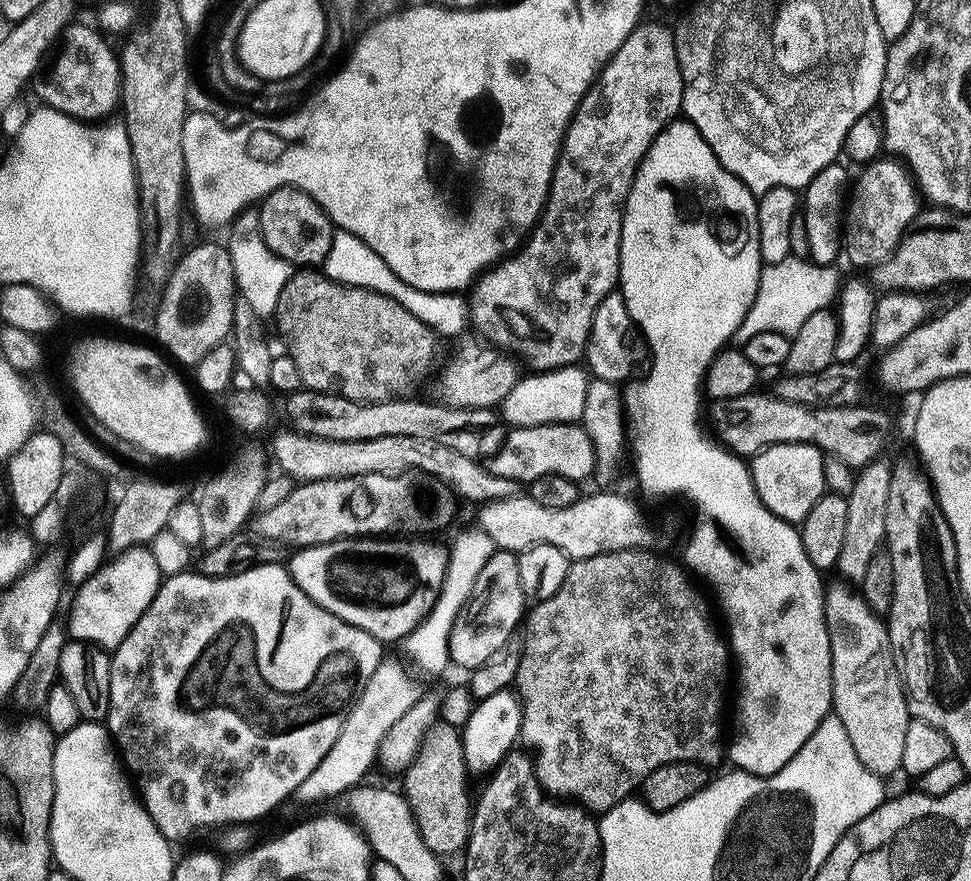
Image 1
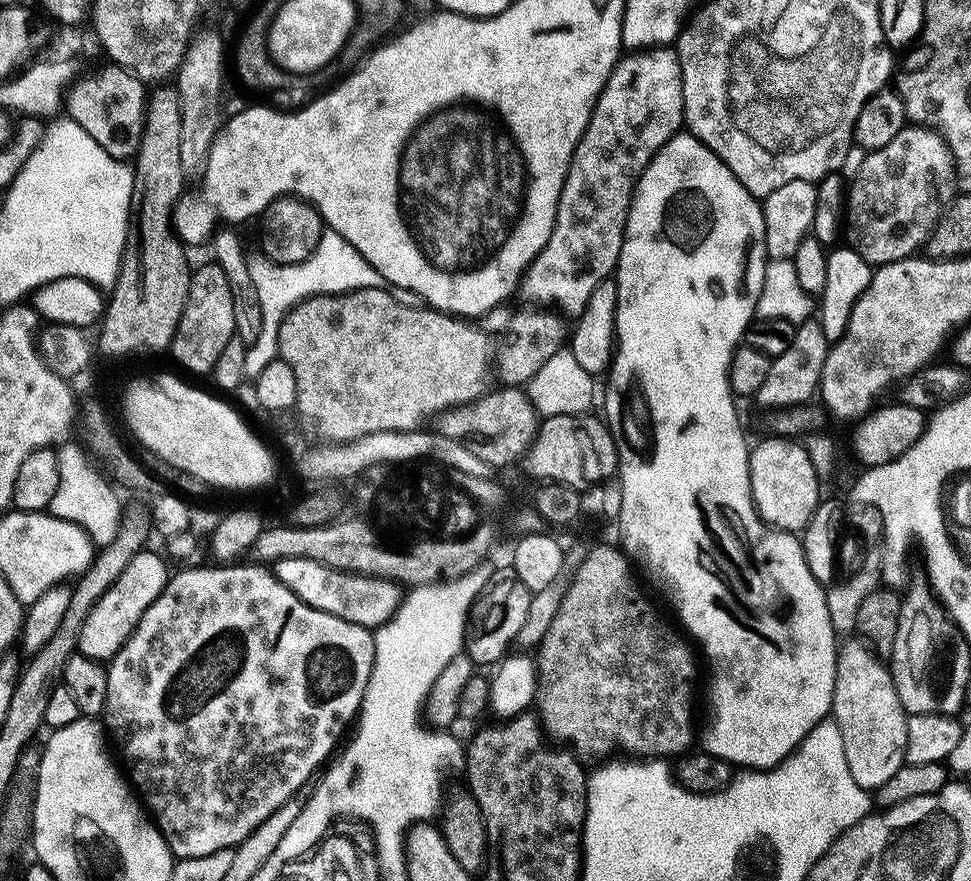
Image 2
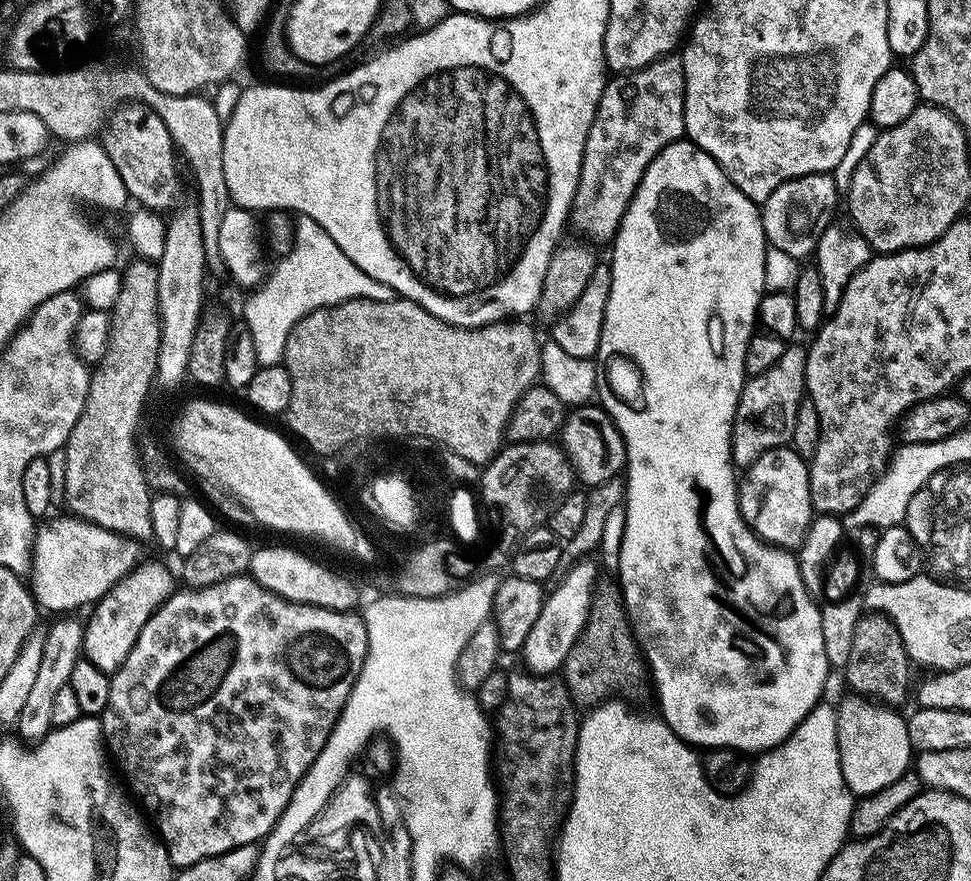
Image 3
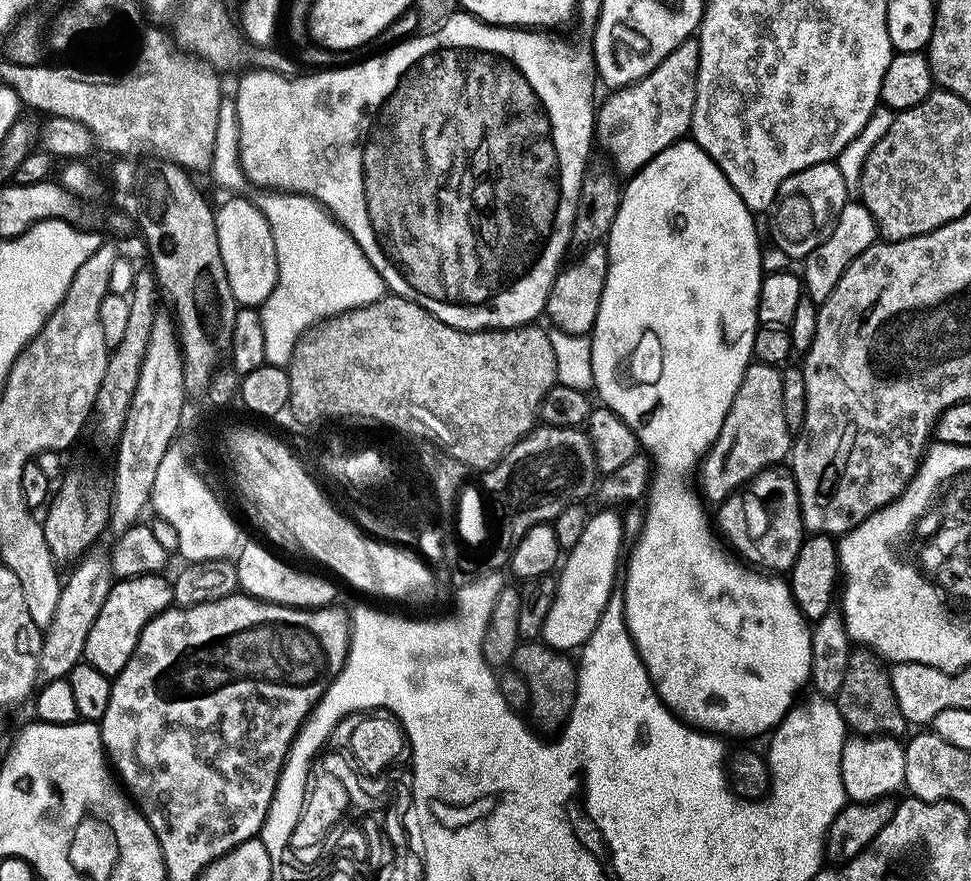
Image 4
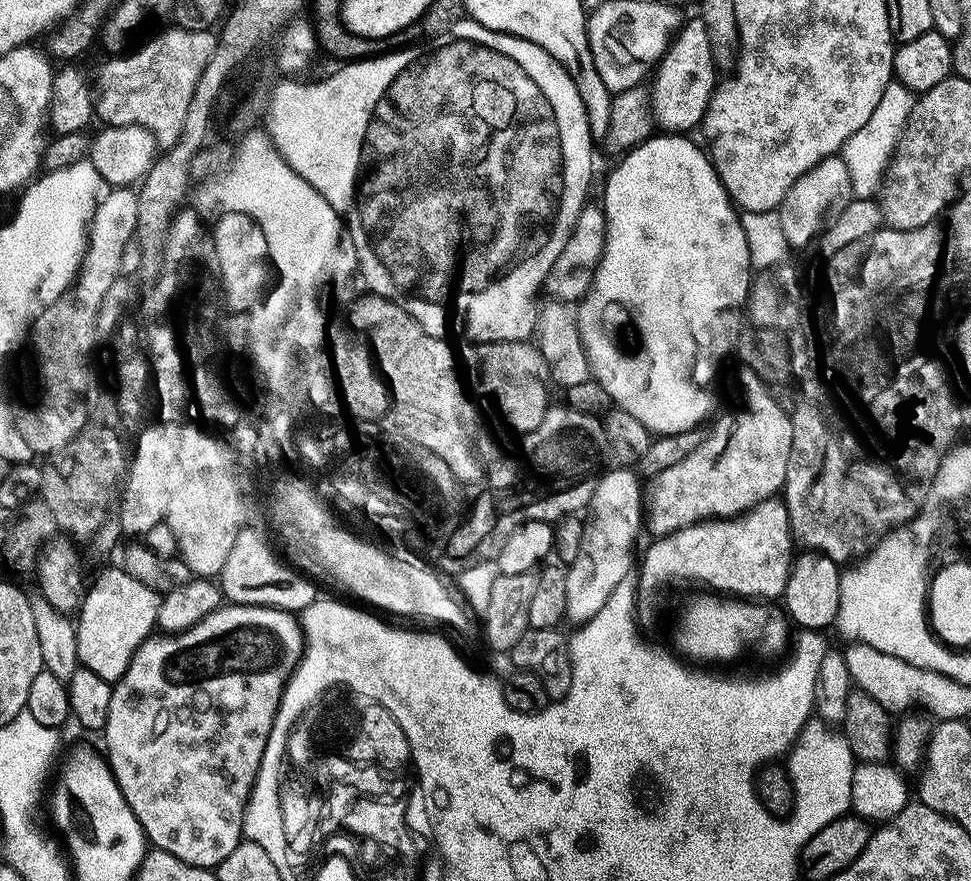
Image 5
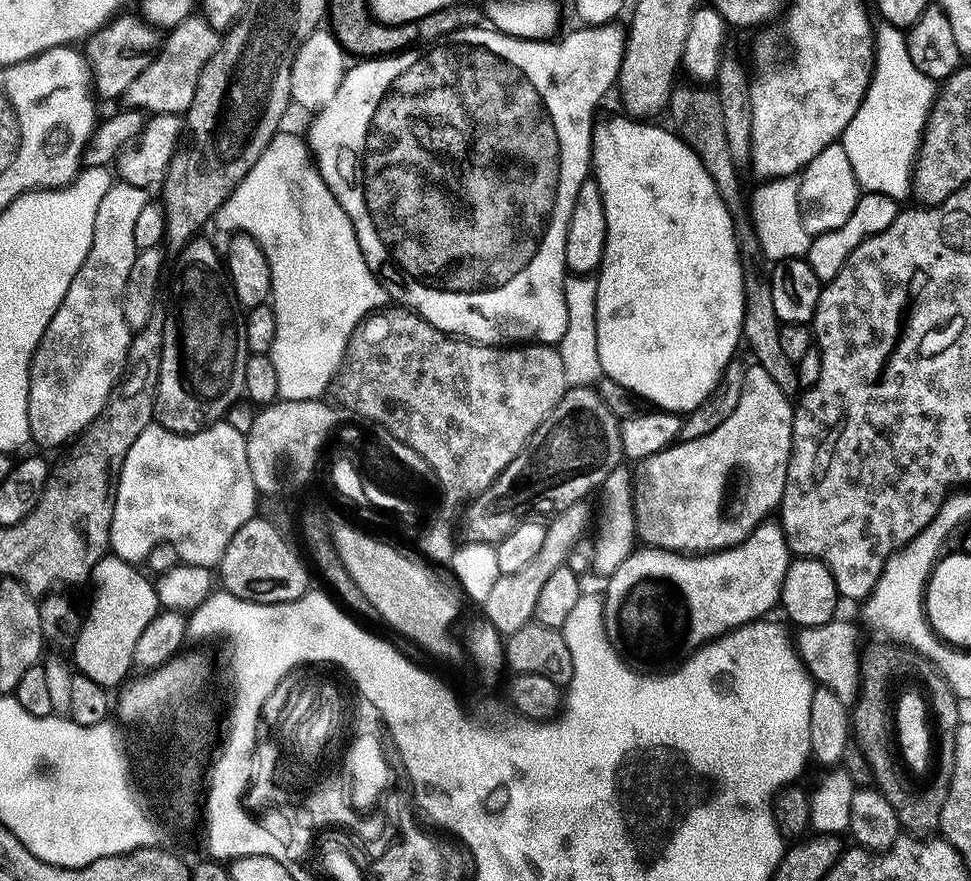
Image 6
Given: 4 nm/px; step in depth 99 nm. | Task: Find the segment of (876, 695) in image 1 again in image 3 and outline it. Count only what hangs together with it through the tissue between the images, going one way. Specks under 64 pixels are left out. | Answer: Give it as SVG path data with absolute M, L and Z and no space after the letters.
M851 698L838 708L838 750L842 774L853 797L863 798L894 786L914 764L908 721L899 711L877 706L864 698Z

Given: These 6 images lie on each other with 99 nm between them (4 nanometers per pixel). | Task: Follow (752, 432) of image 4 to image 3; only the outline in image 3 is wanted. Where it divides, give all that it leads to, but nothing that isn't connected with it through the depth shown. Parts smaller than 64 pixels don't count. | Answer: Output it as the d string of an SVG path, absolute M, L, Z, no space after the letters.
M790 346L786 354L782 354L778 366L745 383L732 431L732 458L737 469L747 470L762 458L762 454L791 445L794 422L798 422L798 406L806 399L807 386L808 353L796 346Z

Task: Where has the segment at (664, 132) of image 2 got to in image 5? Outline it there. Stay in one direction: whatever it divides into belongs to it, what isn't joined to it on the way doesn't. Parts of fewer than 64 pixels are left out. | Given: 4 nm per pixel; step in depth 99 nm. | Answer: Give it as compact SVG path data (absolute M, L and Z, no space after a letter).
M694 18L689 24L687 21L673 39L672 47L655 69L651 81L651 111L655 127L668 134L688 134L691 128L699 129L704 123L712 95L716 92L716 73L718 67L714 62L706 26L700 18Z

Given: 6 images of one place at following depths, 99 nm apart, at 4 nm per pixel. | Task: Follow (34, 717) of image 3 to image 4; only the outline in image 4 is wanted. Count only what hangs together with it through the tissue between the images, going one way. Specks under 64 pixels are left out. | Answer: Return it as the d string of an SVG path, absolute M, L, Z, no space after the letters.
M89 555L75 565L72 577L67 577L60 590L58 614L54 622L45 631L42 654L39 658L39 681L48 683L67 679L74 666L84 660L86 641L98 622L98 614L102 614L102 606L106 606L106 598L110 598L110 590L114 583L112 565L109 557Z

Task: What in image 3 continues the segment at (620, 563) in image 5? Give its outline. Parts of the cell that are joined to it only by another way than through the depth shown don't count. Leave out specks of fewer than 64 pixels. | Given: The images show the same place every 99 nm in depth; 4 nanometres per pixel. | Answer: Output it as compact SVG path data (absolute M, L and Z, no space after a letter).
M592 560L579 562L566 577L561 579L560 585L553 593L545 599L541 617L538 618L537 625L534 626L530 637L526 640L526 646L522 653L527 668L533 675L552 676L559 673L569 658L570 652L579 642L581 634L592 611L592 602L598 588L599 565Z

